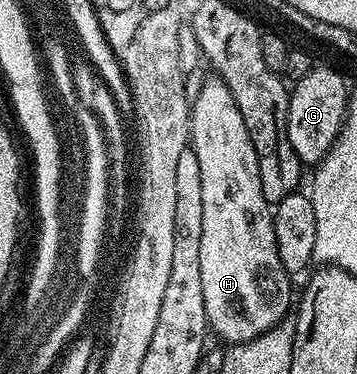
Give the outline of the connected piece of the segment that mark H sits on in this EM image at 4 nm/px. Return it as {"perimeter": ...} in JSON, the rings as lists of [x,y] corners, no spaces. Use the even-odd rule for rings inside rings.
{"perimeter":[[[210,77],[201,88],[191,103],[191,114],[189,116],[189,137],[191,150],[195,157],[199,157],[199,182],[203,185],[203,238],[199,241],[199,273],[203,280],[203,301],[205,302],[205,317],[207,327],[225,342],[225,345],[236,345],[239,343],[250,343],[263,333],[272,331],[274,327],[282,322],[285,314],[290,314],[291,304],[295,295],[289,292],[291,277],[283,269],[283,261],[279,261],[279,249],[275,245],[275,225],[273,224],[274,208],[263,197],[263,185],[259,177],[259,161],[255,153],[255,145],[251,141],[251,133],[247,133],[247,121],[243,121],[243,113],[239,113],[239,105],[235,105],[235,97],[231,97],[231,89],[223,80]]]}

